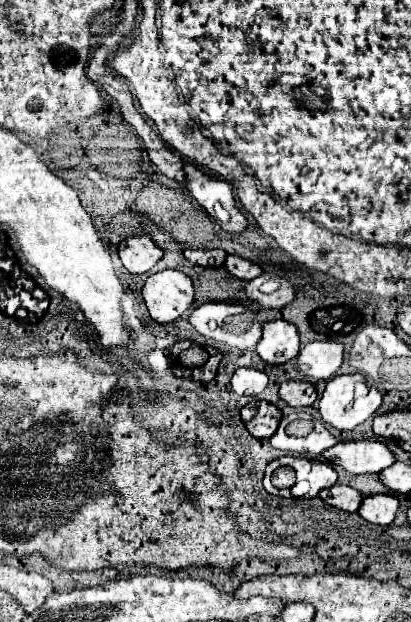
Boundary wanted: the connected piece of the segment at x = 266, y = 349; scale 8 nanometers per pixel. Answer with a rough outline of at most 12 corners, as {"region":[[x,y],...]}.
{"region":[[286,320],[262,324],[256,344],[268,364],[296,358],[300,338]]}

